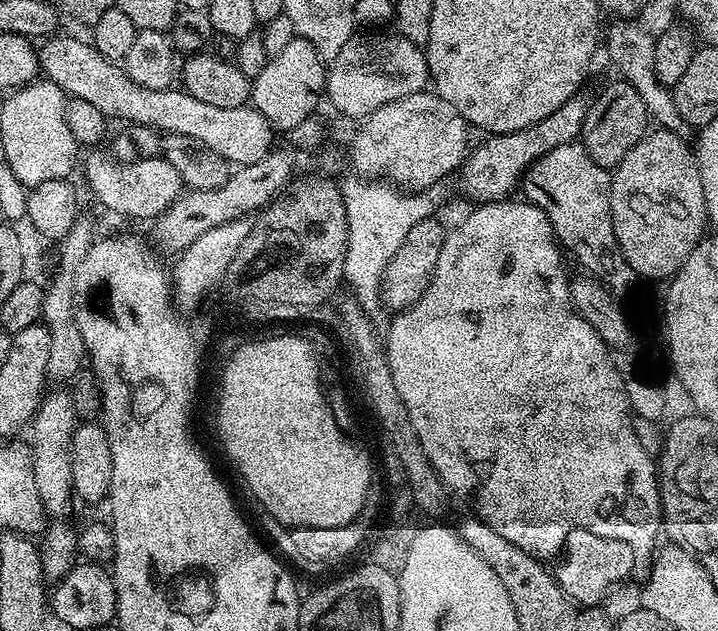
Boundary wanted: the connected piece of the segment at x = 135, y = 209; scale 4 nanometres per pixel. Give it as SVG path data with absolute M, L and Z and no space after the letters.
M92 150L88 157L83 157L84 180L96 200L104 208L109 208L116 216L129 216L132 220L155 221L163 216L164 211L182 194L182 183L177 170L170 162L159 156L136 158L133 164L123 168L116 160L111 160L104 152Z

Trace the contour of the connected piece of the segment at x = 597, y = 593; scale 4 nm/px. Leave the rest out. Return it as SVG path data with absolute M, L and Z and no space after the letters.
M576 528L564 539L562 557L564 565L560 573L555 573L554 579L559 584L562 594L571 600L578 608L594 608L603 605L608 591L615 584L620 584L632 572L632 566L637 565L634 550L626 546L626 542L618 542L618 538L602 538L590 534L586 530Z

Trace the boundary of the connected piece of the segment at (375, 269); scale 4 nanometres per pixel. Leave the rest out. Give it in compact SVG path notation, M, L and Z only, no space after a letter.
M353 178L354 180L343 181L342 191L344 194L344 206L346 208L346 226L348 227L348 245L344 255L344 275L346 284L352 287L355 303L358 304L368 317L375 317L376 311L381 311L380 302L380 279L390 258L398 254L398 246L410 234L410 226L414 226L419 220L427 220L440 208L440 203L444 200L444 184L436 183L430 185L423 191L401 190L383 179L363 179Z

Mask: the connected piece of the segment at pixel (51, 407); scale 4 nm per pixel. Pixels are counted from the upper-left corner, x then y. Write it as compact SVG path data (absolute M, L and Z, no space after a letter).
M60 386L56 393L45 395L32 418L30 447L34 462L34 486L38 486L38 498L42 498L45 513L49 517L64 516L72 508L74 493L70 474L70 442L78 417L72 413L72 396L67 387Z

